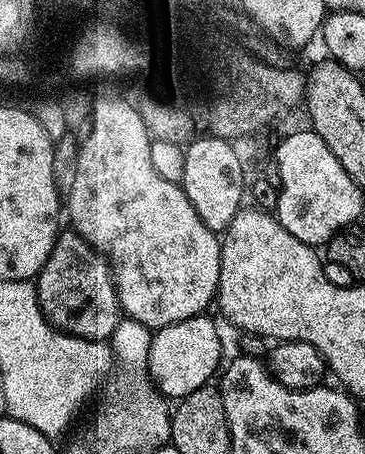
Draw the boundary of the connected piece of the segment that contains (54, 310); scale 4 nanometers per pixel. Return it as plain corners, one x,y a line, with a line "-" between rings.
64,228
57,233
54,248
36,275
34,285
40,310
56,329
91,342
111,339
122,317
120,302
116,299
116,283
112,281
112,269
108,261
75,230

